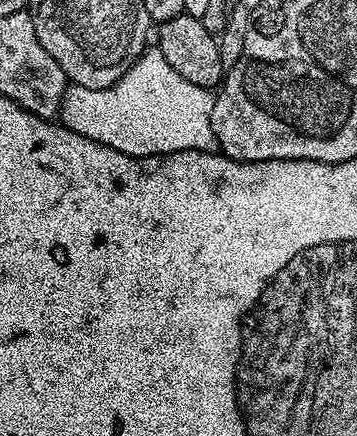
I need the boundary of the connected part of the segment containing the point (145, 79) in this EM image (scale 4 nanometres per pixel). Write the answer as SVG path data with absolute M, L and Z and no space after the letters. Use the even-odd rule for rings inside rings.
M151 47L108 89L68 84L61 121L67 128L130 157L177 151L209 153L216 148L211 122L214 102L212 90L181 79L181 75L165 63L165 55L161 55L159 48Z

